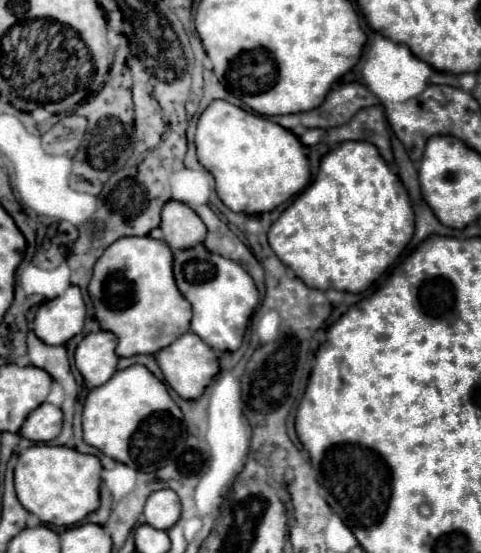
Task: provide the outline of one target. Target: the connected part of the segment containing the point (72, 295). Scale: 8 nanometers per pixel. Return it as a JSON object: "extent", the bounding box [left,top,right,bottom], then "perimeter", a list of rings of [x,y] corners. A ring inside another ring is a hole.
{"extent":[33,286,85,346],"perimeter":[[[69,286],[65,294],[47,300],[39,306],[33,320],[33,332],[41,342],[61,346],[81,332],[83,320],[85,320],[85,302],[81,290]]]}

